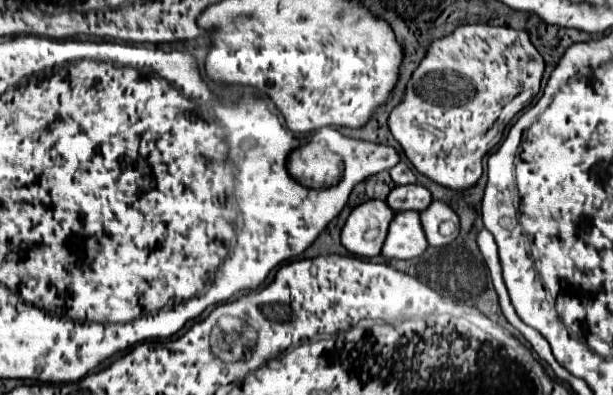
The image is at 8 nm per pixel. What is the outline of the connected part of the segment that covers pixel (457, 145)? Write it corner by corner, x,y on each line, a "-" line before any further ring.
461,25
461,29
455,29
449,37
431,43
425,59
407,83
403,103
389,115
389,129
419,173
449,189
467,189
481,177
483,157
501,141
505,125
539,93
543,69
543,57
531,45
525,31
491,25

